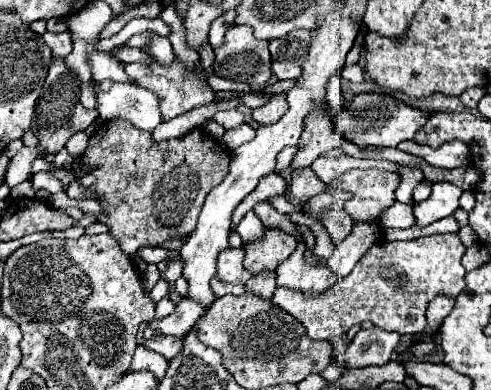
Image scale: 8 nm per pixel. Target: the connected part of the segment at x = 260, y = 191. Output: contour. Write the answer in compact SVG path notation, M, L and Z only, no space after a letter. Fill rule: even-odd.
M270 173L268 177L262 177L258 187L234 209L232 213L232 225L230 225L230 231L238 225L238 221L242 221L244 213L248 213L256 203L260 201L268 201L270 197L276 197L276 195L282 195L286 191L286 181L278 175L278 173Z

